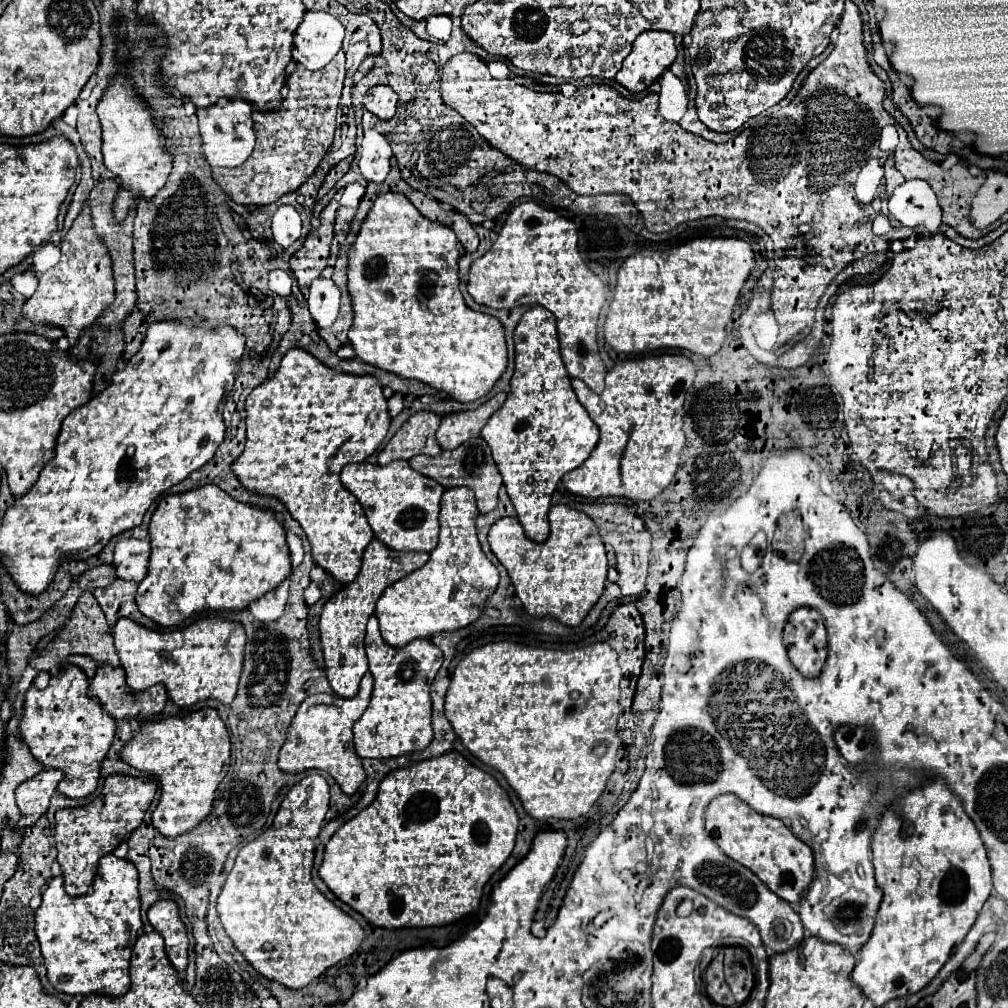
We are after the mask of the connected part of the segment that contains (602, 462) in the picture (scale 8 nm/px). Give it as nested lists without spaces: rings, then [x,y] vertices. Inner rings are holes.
[[[665,354],[665,356],[645,356],[641,360],[623,360],[615,364],[607,372],[607,386],[603,394],[595,394],[583,384],[583,380],[571,380],[577,400],[585,406],[591,420],[601,430],[601,440],[597,450],[575,470],[563,476],[563,484],[571,494],[587,496],[587,498],[607,498],[607,496],[623,496],[631,500],[651,500],[663,488],[667,488],[677,472],[679,456],[685,446],[683,434],[683,404],[685,394],[695,380],[695,364],[681,354]]]

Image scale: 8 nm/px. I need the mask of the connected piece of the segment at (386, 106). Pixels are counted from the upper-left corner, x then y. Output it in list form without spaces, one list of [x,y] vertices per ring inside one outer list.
[[[373,86],[363,96],[363,106],[379,120],[391,120],[397,110],[399,96],[389,86]]]

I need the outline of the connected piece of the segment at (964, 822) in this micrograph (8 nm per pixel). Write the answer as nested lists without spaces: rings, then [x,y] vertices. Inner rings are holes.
[[[933,776],[929,782],[923,782],[919,788],[903,794],[887,806],[871,838],[871,848],[877,886],[883,892],[881,914],[877,916],[869,942],[857,952],[857,966],[851,978],[869,1000],[883,1006],[893,998],[919,992],[937,976],[975,924],[993,886],[989,858],[979,832],[965,814],[959,796],[953,794],[947,782],[939,776]]]

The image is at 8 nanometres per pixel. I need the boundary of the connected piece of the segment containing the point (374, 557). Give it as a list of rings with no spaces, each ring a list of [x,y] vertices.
[[[377,538],[371,540],[371,544],[365,548],[363,554],[363,566],[361,572],[355,576],[351,584],[347,584],[343,590],[339,590],[323,608],[319,630],[321,630],[321,646],[325,656],[325,668],[327,668],[327,680],[337,696],[351,698],[357,694],[359,682],[367,672],[367,656],[365,656],[365,626],[369,616],[375,612],[375,604],[383,590],[391,586],[393,582],[405,578],[407,574],[419,570],[429,560],[427,552],[395,552],[387,548]]]

